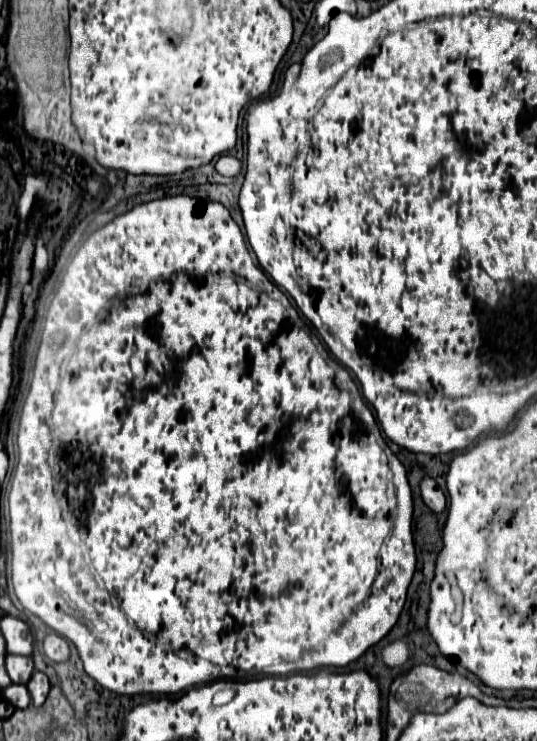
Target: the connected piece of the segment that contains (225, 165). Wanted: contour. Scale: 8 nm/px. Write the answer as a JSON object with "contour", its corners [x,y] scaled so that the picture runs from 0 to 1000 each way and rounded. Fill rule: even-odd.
{"contour":[[[412,211],[408,216],[404,216],[404,221],[400,221],[400,227],[404,227],[404,232],[408,235],[415,235],[415,238],[441,238],[445,232],[449,232],[449,219],[441,216],[441,213],[434,213],[434,211]]]}

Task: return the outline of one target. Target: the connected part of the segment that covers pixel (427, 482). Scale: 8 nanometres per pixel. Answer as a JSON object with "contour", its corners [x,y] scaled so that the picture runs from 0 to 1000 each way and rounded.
{"contour":[[[791,645],[784,650],[784,667],[788,667],[788,677],[810,691],[821,694],[832,686],[832,672],[829,667],[814,659],[814,653],[803,645]]]}

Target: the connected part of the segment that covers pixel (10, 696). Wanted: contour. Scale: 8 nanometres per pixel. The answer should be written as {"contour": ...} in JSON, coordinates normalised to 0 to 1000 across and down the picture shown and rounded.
{"contour":[[[24,923],[24,926],[20,926],[20,928],[13,928],[6,937],[9,945],[13,947],[20,947],[24,953],[32,953],[32,955],[50,955],[50,953],[58,950],[58,939],[54,939],[50,926]]]}

